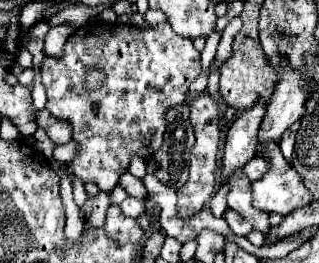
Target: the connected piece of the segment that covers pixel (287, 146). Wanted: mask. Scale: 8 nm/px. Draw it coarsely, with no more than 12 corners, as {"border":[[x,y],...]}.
{"border":[[299,122],[287,128],[281,138],[281,152],[292,160],[293,144],[297,136]]}

